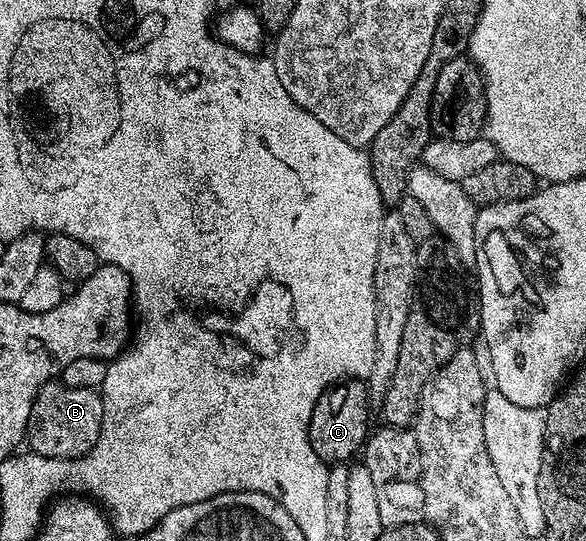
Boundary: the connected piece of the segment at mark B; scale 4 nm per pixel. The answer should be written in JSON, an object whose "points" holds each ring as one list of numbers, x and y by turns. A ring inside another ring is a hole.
{"points":[[60,382,44,384,31,406,31,416,27,418,25,440,30,452,49,462,70,462,80,460,92,453,93,446,101,437,101,423,103,422,103,402,100,391,92,388,68,388]]}

